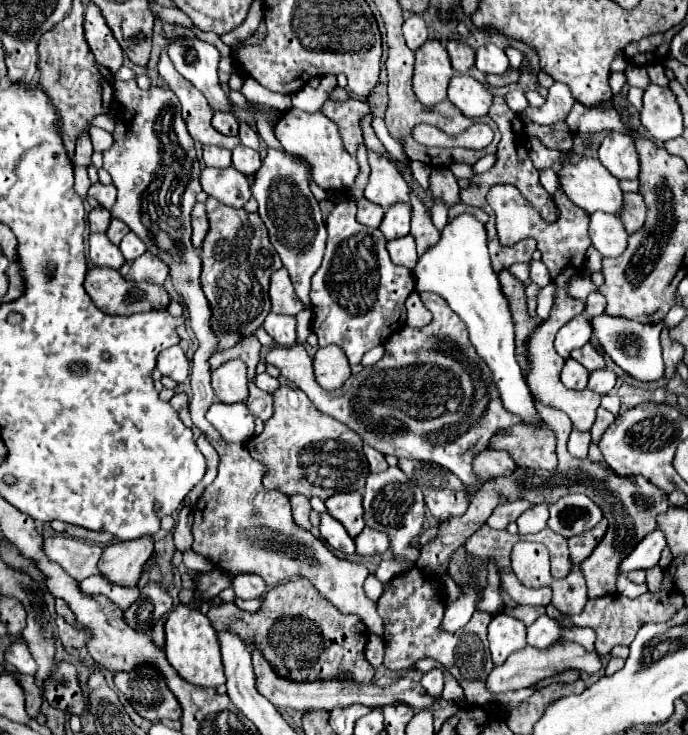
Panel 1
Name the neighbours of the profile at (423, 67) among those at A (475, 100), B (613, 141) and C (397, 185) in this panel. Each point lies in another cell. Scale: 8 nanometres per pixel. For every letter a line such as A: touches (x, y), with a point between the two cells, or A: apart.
A: touches (448, 85)
B: apart
C: apart

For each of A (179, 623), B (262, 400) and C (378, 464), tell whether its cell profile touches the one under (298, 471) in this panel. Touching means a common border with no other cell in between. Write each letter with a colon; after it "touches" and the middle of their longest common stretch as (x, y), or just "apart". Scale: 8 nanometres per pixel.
A: apart
B: touches (273, 407)
C: touches (366, 459)

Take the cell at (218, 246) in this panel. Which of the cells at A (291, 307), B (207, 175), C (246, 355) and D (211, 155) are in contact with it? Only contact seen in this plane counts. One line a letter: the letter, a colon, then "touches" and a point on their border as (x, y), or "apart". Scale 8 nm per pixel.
A: touches (268, 287)
B: touches (224, 203)
C: touches (235, 343)
D: apart

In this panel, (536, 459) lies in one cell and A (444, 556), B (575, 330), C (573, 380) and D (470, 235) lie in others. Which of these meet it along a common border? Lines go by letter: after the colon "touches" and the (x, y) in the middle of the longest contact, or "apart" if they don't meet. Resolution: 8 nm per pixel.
A: touches (554, 450)
B: apart
C: apart
D: touches (531, 427)

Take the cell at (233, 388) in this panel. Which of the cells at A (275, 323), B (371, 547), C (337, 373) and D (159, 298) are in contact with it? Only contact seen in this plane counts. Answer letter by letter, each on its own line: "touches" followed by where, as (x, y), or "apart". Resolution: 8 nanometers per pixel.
A: apart
B: apart
C: apart
D: apart

